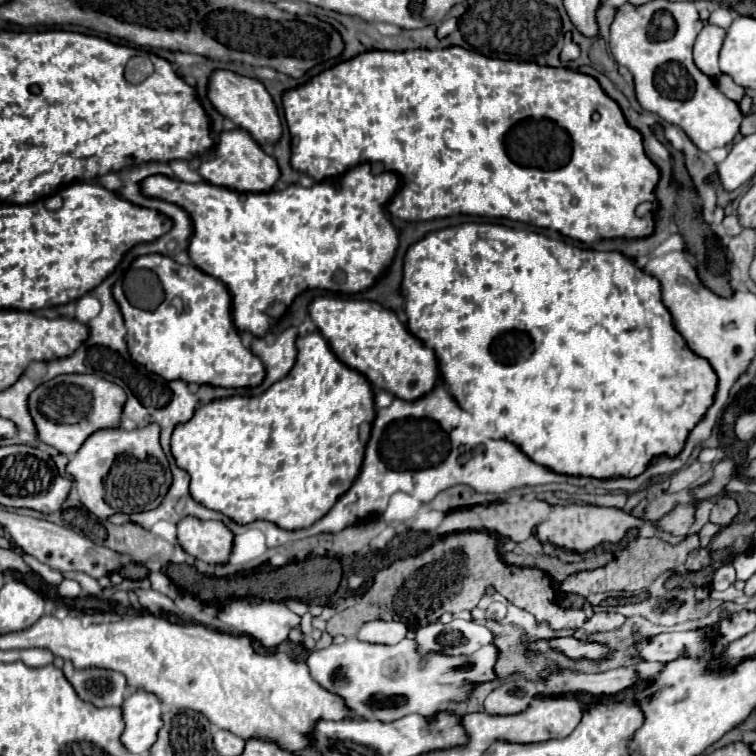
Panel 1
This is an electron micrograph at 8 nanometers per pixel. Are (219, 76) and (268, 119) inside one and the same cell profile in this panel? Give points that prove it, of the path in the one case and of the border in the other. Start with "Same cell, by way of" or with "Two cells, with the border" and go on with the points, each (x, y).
Same cell, by way of (230, 77), (249, 94)

